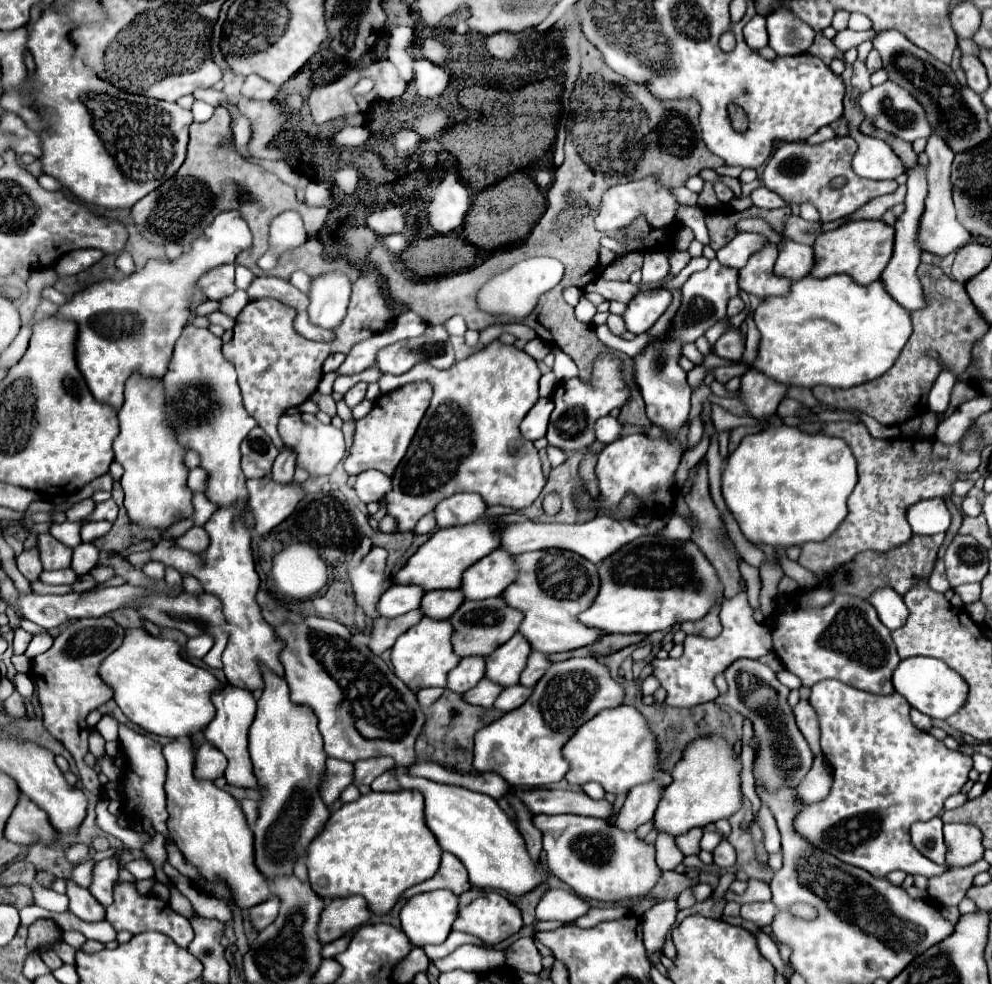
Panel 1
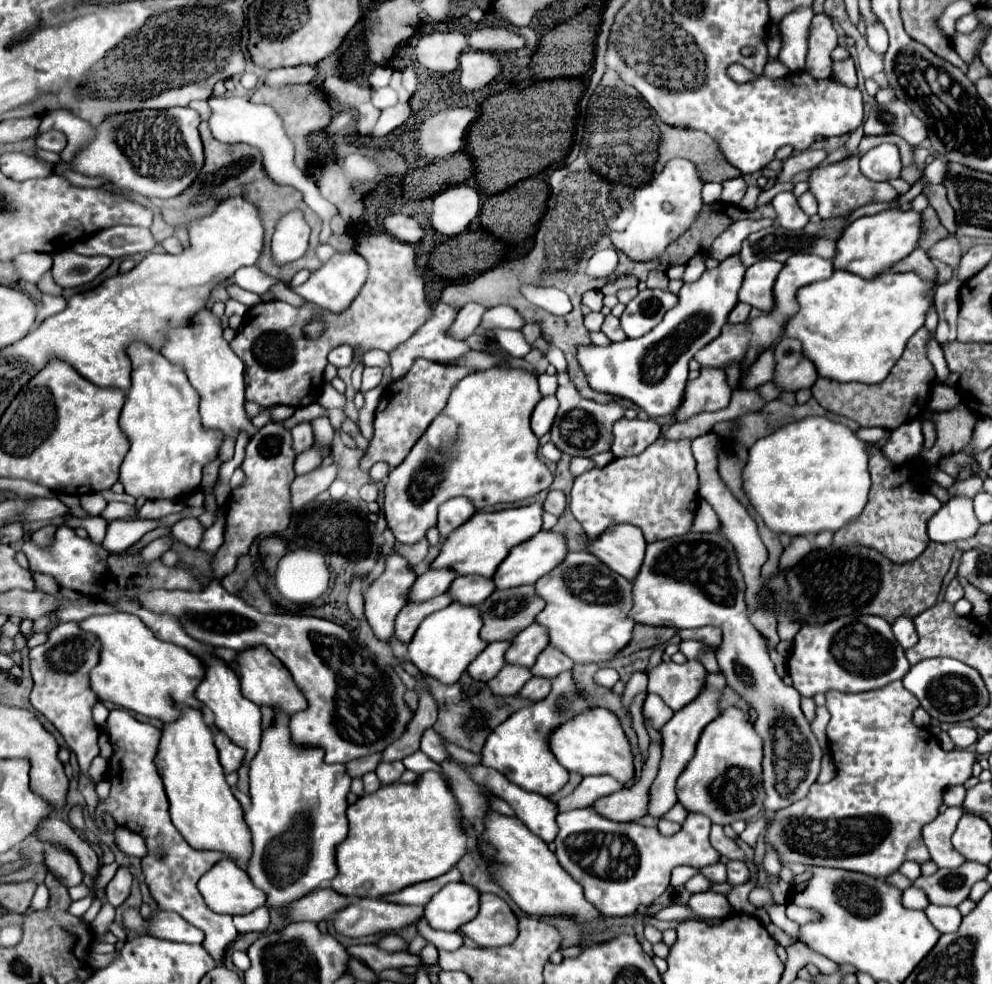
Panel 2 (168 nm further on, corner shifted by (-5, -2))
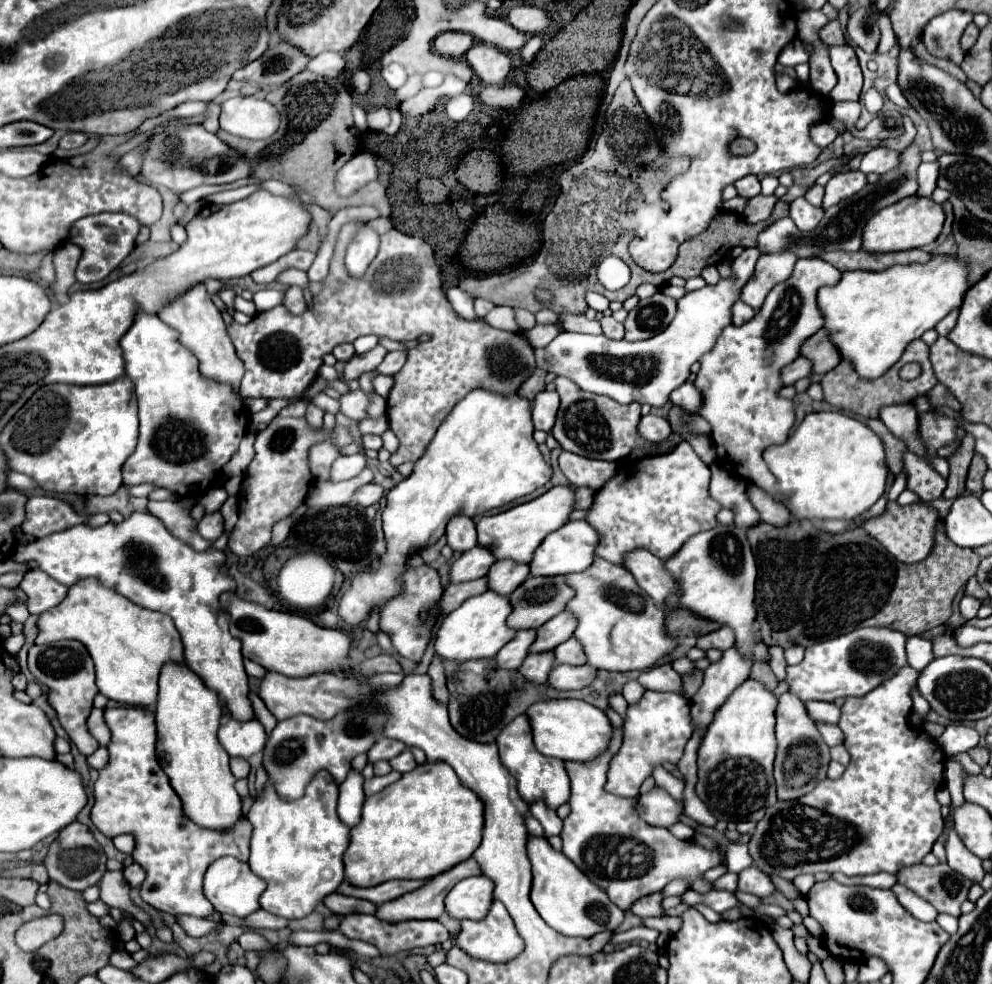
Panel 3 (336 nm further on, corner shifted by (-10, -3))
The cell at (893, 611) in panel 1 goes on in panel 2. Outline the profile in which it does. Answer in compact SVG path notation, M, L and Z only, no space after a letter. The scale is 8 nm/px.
M900 615L900 617L896 617L896 619L892 621L892 631L894 631L898 643L900 643L904 649L912 647L912 645L918 641L914 623L912 623L912 619L906 617L906 615Z

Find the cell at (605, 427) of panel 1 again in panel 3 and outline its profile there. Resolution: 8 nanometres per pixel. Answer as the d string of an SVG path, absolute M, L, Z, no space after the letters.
M647 414L641 418L641 424L639 424L639 434L645 438L645 440L651 440L651 442L663 442L665 438L671 436L671 426L665 418L661 416L655 416L655 414Z

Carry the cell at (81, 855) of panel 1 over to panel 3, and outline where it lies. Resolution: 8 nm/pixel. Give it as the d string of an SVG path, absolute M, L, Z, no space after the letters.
M105 872L103 878L101 878L101 900L105 904L109 904L111 908L117 908L117 910L123 910L123 912L129 912L135 920L139 920L143 926L149 926L151 924L151 916L141 910L129 896L129 890L131 886L127 884L127 880L123 878L123 872Z

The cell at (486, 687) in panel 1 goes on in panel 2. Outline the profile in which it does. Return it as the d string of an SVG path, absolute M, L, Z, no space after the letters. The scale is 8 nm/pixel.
M504 665L500 669L500 673L488 681L488 689L494 693L494 695L502 695L502 697L508 697L508 695L516 695L522 685L532 677L530 669L524 669L524 667L512 667L512 665Z

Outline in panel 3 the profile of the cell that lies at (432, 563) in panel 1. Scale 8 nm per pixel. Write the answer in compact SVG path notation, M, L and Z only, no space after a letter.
M553 486L549 492L539 498L519 504L507 512L495 516L483 516L477 524L479 546L489 546L497 560L517 558L517 562L531 562L535 550L545 540L547 534L559 530L569 522L571 512L575 510L575 488L573 486Z

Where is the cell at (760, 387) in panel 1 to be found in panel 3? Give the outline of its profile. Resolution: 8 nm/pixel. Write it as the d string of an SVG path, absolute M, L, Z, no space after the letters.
M821 328L801 346L801 356L813 362L813 374L827 374L841 362L841 354L837 346L829 340L829 332Z

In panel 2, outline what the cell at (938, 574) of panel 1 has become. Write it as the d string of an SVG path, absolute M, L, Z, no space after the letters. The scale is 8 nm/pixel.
M954 577L952 581L950 581L950 585L946 587L946 593L944 593L944 599L948 601L948 603L956 603L960 597L964 595L964 591L962 591L962 585L960 585L960 581Z

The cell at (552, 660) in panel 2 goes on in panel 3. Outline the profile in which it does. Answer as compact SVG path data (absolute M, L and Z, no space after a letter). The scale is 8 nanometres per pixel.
M569 638L561 646L557 646L555 648L555 658L557 658L559 664L571 664L571 666L579 666L579 664L587 662L583 646L577 638Z

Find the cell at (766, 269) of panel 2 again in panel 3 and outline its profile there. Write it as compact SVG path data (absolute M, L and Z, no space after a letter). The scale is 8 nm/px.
M783 250L783 252L773 252L773 254L763 254L757 260L755 266L755 274L747 280L747 284L741 288L739 298L749 304L751 308L759 310L767 298L767 294L771 292L773 286L785 282L791 272L793 266L797 262L797 254L791 250Z

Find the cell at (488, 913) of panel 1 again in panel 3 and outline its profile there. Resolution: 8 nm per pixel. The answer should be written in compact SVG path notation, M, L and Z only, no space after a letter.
M499 900L493 902L489 914L483 920L461 920L461 932L455 938L455 946L459 946L471 958L485 960L485 962L509 962L515 956L519 956L525 948L523 938L517 934L513 918L509 916L503 902Z

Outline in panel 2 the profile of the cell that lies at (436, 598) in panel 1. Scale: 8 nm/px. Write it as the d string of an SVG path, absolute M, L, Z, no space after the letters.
M456 577L448 587L448 595L458 605L480 605L492 593L492 579L486 577Z

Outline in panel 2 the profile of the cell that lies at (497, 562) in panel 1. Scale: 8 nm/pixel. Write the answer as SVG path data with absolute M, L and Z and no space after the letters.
M540 531L532 539L524 541L522 545L516 545L508 553L508 557L498 565L496 573L492 575L494 587L496 589L512 589L512 587L520 587L520 585L532 585L544 573L552 571L564 559L564 553L566 551L568 551L568 547L566 547L566 539L562 535L550 533L550 531Z

